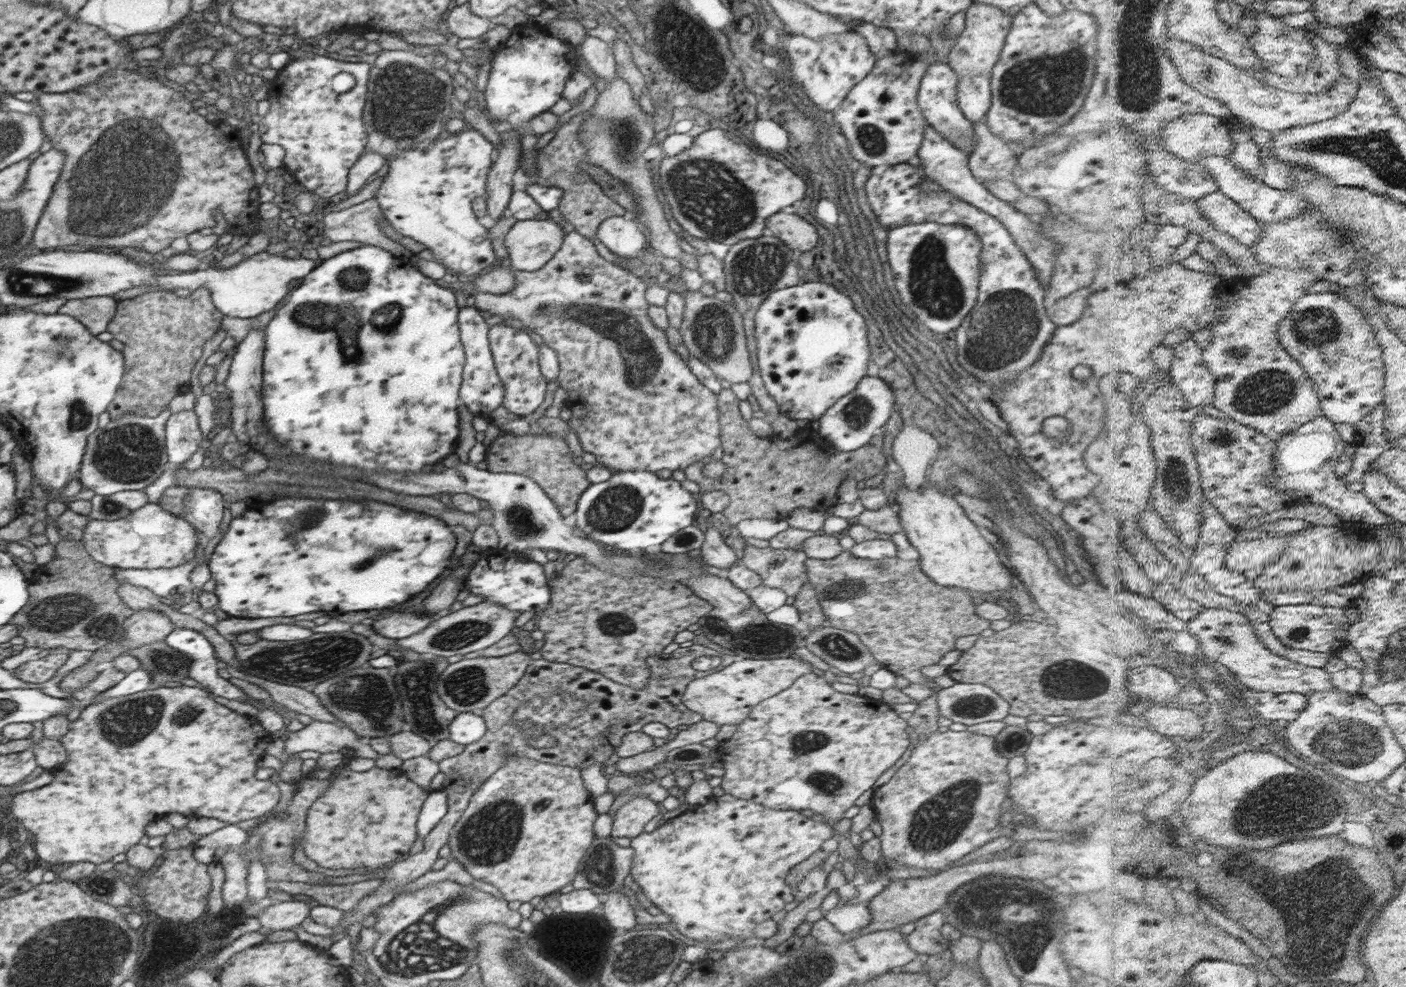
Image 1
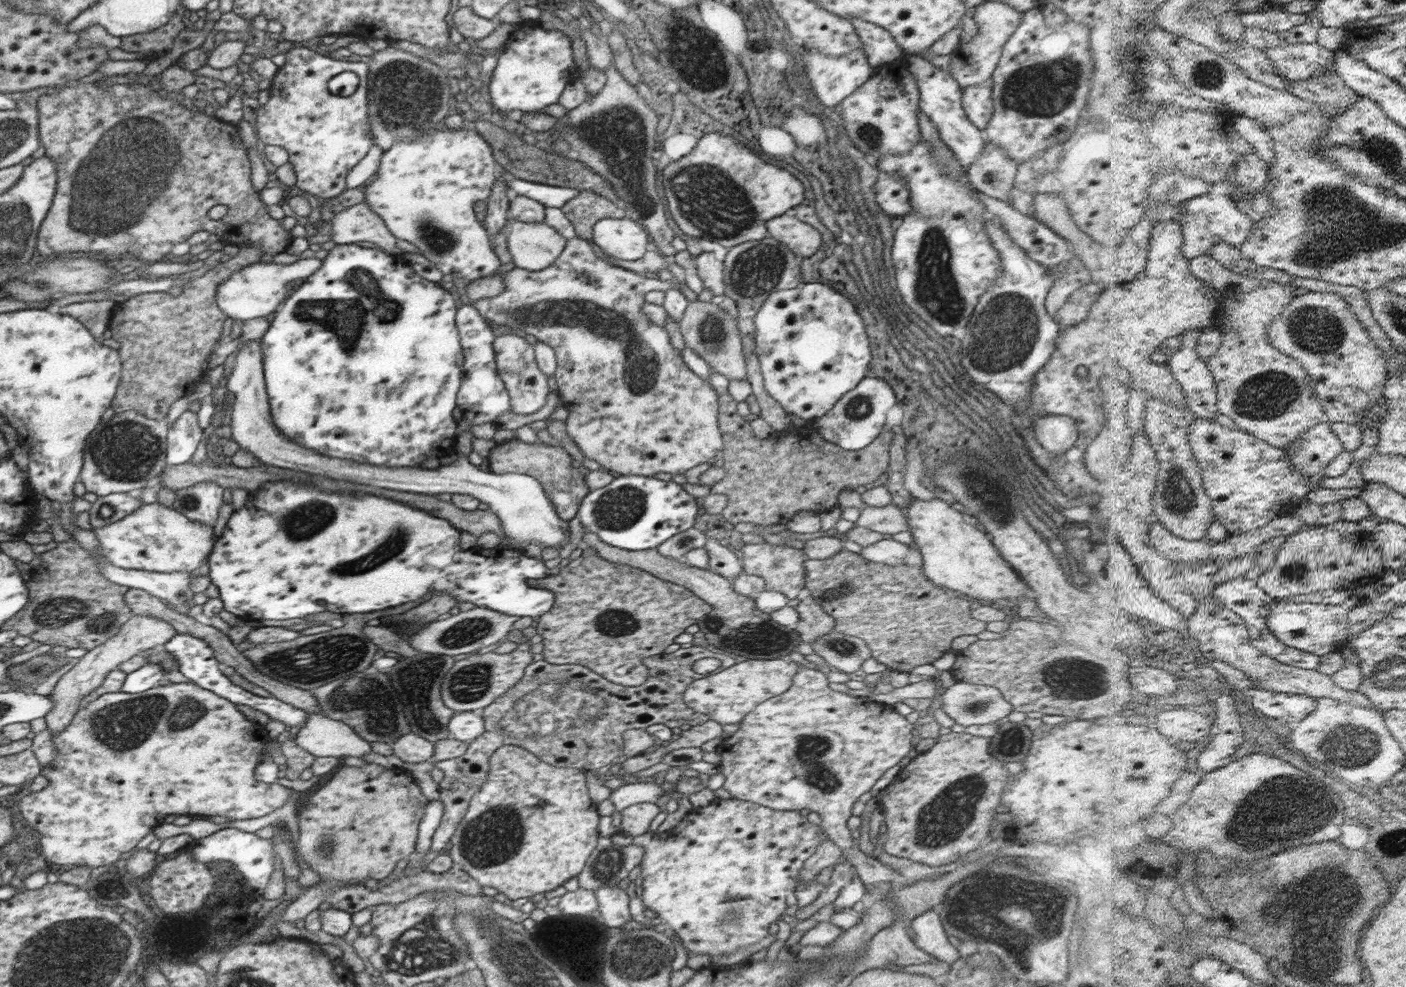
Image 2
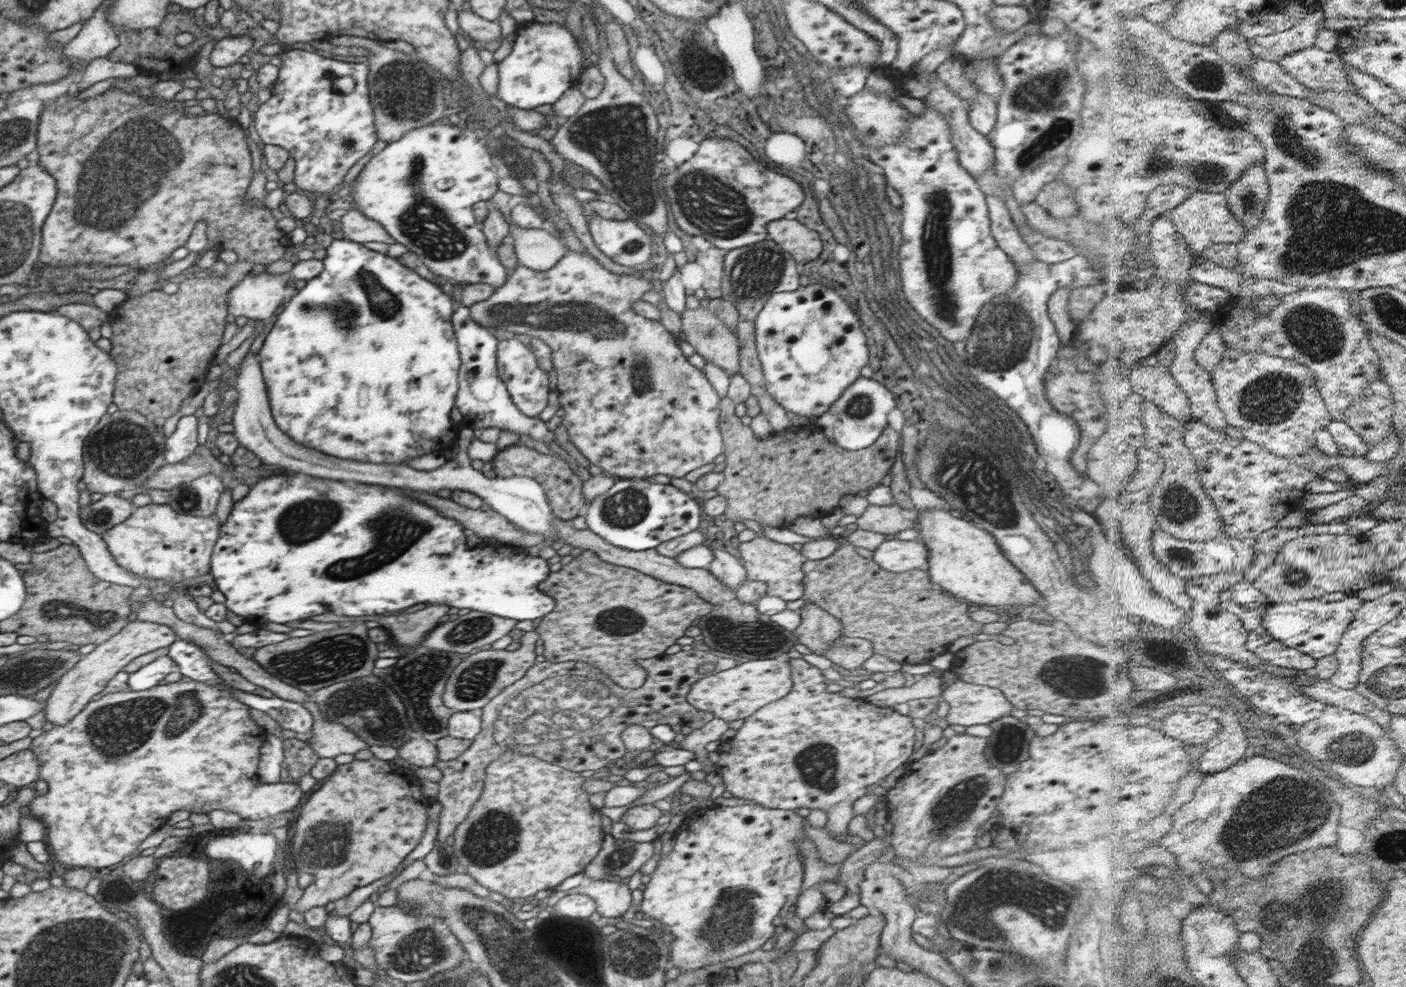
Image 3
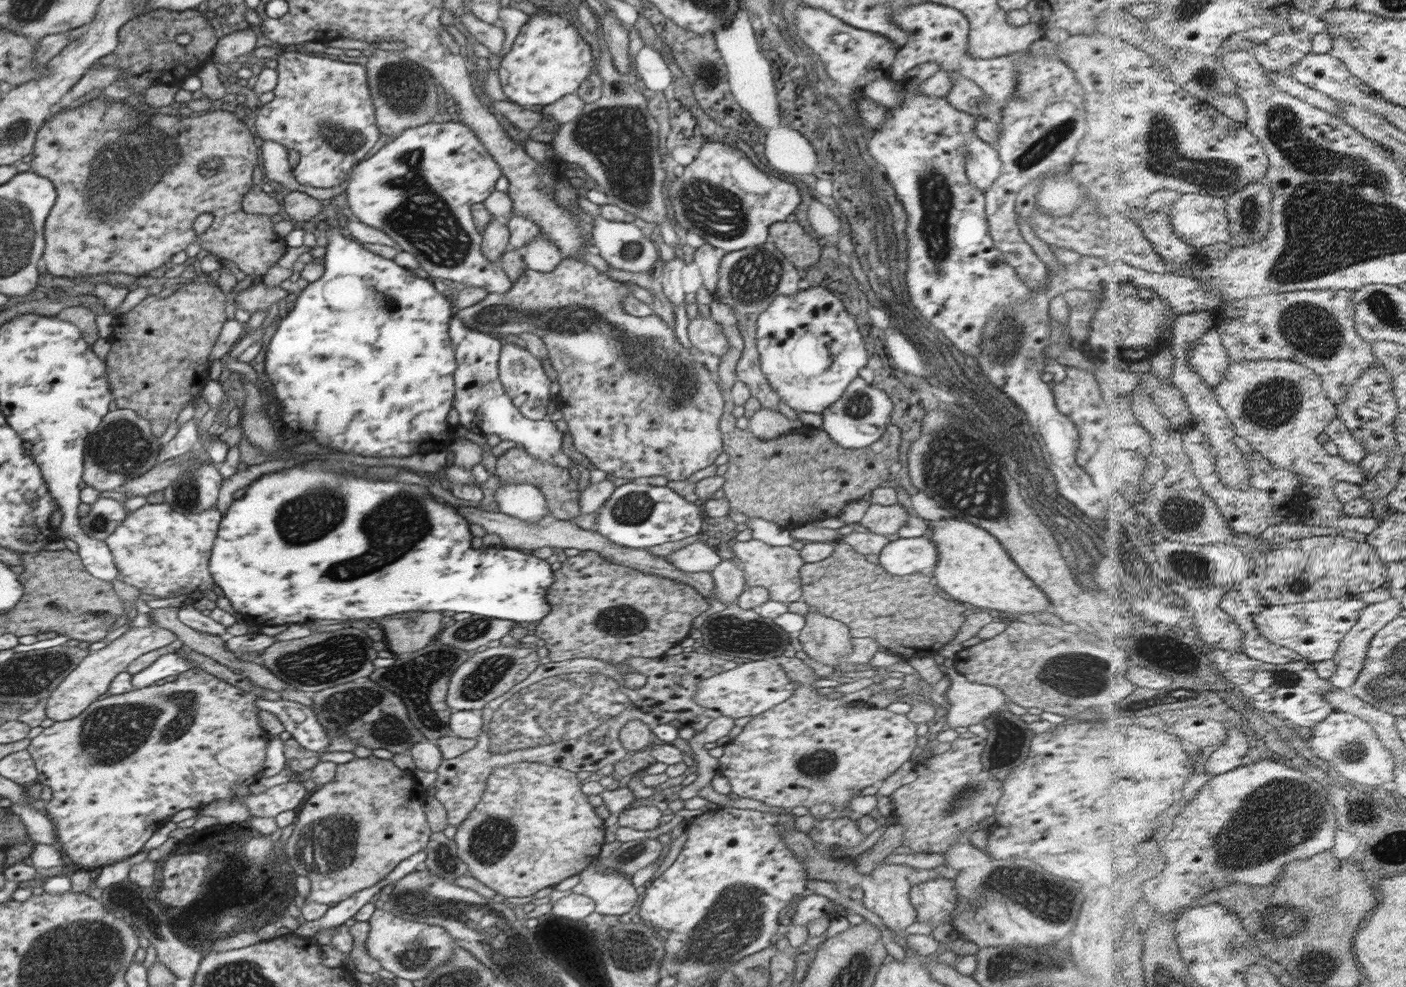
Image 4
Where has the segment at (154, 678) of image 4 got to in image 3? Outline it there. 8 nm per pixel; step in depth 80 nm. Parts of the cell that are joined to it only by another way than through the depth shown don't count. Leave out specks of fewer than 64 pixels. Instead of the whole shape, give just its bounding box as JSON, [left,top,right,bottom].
[128,655,179,691]

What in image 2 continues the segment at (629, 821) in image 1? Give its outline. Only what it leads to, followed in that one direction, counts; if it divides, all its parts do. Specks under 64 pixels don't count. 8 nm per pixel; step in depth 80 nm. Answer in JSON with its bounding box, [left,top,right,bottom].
[617,802,660,836]

